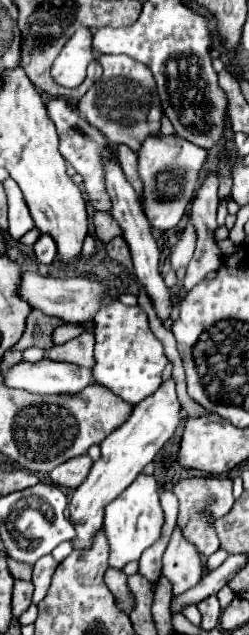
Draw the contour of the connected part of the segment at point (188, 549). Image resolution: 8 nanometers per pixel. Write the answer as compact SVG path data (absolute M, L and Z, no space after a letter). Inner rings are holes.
M176 525L170 543L162 557L162 575L170 579L174 595L198 585L204 575L204 561L198 555L196 547L182 535L182 529Z

